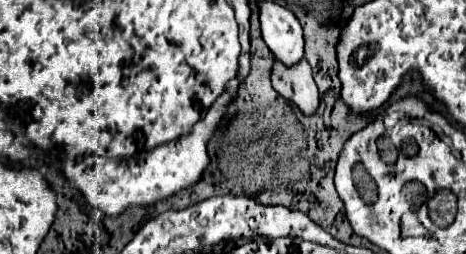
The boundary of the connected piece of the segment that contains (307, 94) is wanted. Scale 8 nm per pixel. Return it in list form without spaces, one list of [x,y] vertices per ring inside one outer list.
[[[306,59],[294,67],[286,67],[276,61],[272,69],[272,87],[284,99],[290,99],[304,115],[314,115],[320,107],[318,87],[314,83],[312,69]]]

